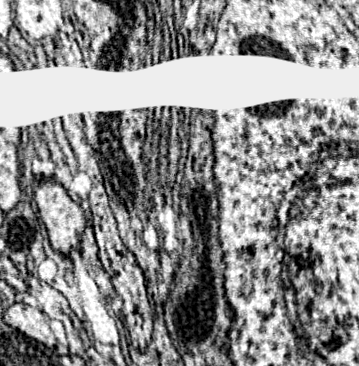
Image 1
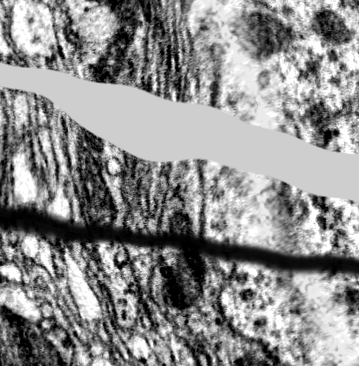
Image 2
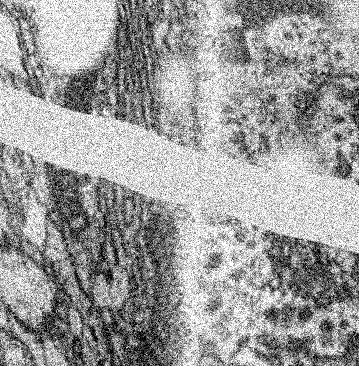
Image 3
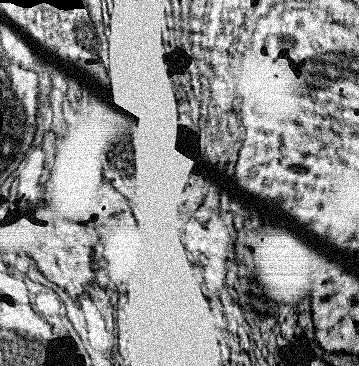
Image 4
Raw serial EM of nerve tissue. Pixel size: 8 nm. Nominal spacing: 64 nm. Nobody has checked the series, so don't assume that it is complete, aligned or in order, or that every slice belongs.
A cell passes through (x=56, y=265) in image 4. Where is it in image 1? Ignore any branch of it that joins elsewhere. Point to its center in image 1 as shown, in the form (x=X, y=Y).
(x=66, y=224)

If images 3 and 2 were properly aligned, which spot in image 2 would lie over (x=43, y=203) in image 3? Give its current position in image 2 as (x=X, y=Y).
(x=72, y=183)

